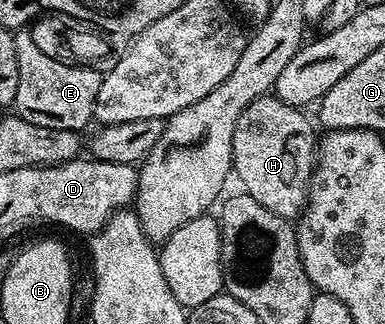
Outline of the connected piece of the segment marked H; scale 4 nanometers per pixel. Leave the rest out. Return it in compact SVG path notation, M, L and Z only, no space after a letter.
M268 94L268 95L265 95L265 96L258 96L258 98L254 102L252 102L252 104L250 106L248 106L247 109L245 109L243 111L243 113L241 114L241 118L237 118L237 126L233 130L233 154L231 155L231 167L233 169L234 179L236 179L236 178L239 179L239 184L240 184L241 187L243 187L243 188L240 188L240 189L242 189L242 191L244 193L246 193L246 195L249 195L252 198L254 198L254 200L256 202L261 202L261 206L265 206L265 210L273 210L273 214L277 214L281 218L285 218L286 220L289 220L289 221L294 221L296 218L303 215L304 209L306 208L307 203L309 201L309 185L310 185L310 182L311 182L311 173L314 169L315 162L316 162L316 159L317 159L317 135L315 136L316 125L313 123L313 120L312 120L313 125L311 125L311 120L310 120L309 117L306 116L305 113L306 113L306 111L304 111L303 108L294 108L292 106L292 104L286 104L285 102L281 102L279 100L278 96L276 96L274 94Z

